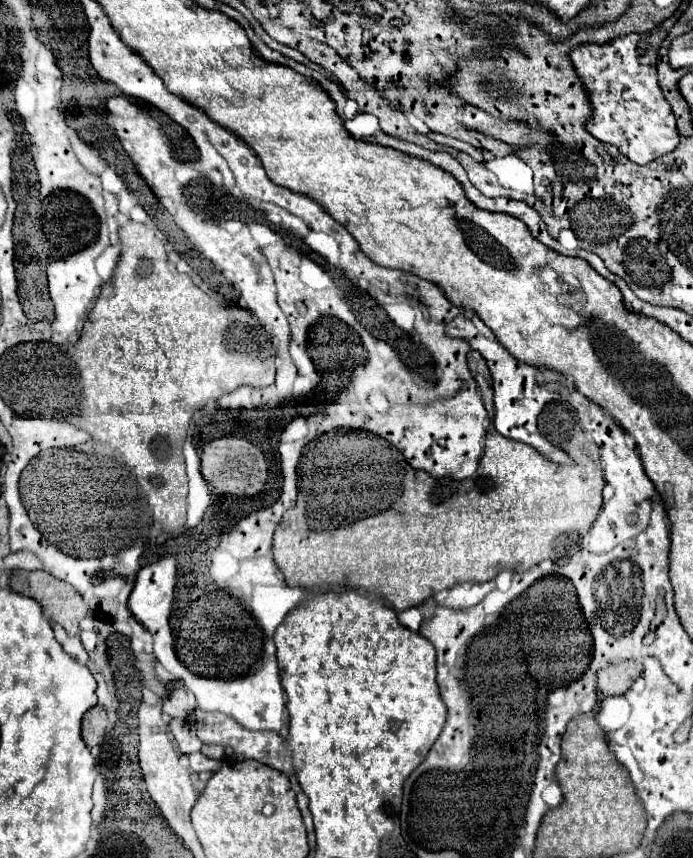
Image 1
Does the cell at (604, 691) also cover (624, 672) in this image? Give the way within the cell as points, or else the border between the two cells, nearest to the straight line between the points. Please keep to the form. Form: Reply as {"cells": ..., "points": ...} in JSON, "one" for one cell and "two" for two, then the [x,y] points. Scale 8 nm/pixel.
{"cells":"one","points":[[616,685]]}

